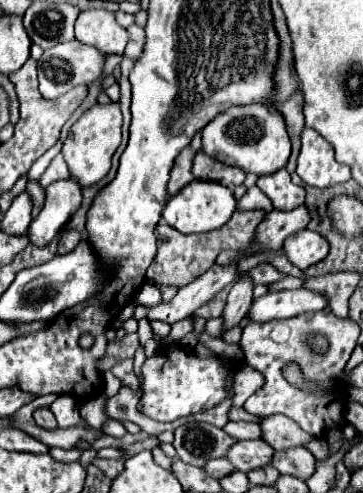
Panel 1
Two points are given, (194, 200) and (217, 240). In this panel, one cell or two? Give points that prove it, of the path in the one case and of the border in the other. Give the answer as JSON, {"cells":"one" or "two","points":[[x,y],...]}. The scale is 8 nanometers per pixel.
{"cells":"two","points":[[161,222],[169,224],[170,227],[183,234],[209,233],[227,224],[236,209]]}

